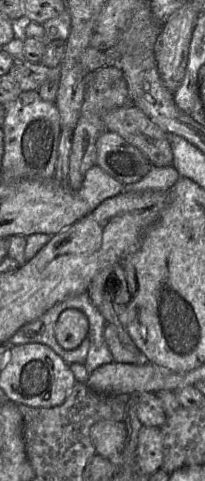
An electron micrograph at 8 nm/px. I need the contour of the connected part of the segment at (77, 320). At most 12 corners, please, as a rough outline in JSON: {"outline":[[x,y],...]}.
{"outline":[[75,308],[64,310],[55,337],[67,350],[88,336],[88,318]]}

